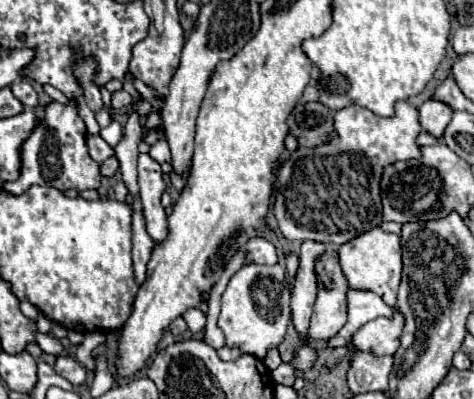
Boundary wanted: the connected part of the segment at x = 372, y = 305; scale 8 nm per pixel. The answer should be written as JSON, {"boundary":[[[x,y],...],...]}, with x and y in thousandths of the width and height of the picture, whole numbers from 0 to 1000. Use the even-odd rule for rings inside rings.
{"boundary":[[[736,719],[732,724],[732,769],[736,769],[732,810],[707,845],[698,845],[686,860],[686,875],[711,875],[711,870],[736,865],[736,850],[749,840],[749,830],[800,789],[825,794],[825,769],[812,764],[800,739],[787,739],[787,729],[753,729],[753,724]]]}

